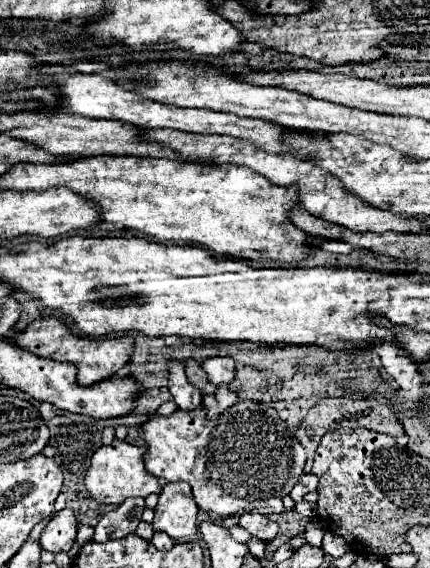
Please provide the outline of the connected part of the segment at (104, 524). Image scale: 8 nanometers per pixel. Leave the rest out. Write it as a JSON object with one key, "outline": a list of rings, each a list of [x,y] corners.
{"outline":[[[134,497],[130,501],[124,501],[114,511],[102,515],[102,519],[96,525],[96,533],[92,541],[110,541],[110,539],[122,539],[136,531],[138,523],[142,521],[142,511],[146,509],[142,497]]]}

